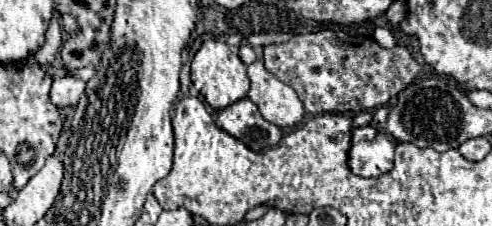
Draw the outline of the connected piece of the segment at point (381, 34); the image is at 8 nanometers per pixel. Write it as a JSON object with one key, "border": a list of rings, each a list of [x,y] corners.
{"border":[[[377,27],[373,37],[375,37],[375,41],[377,41],[381,47],[387,47],[387,49],[397,45],[397,37],[395,37],[389,29],[385,29],[385,27]]]}

